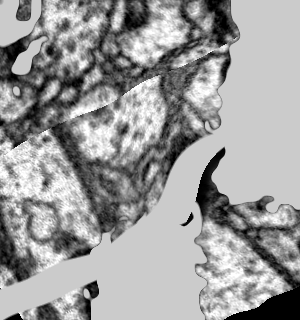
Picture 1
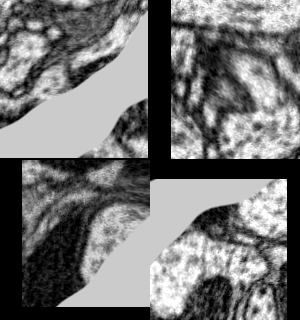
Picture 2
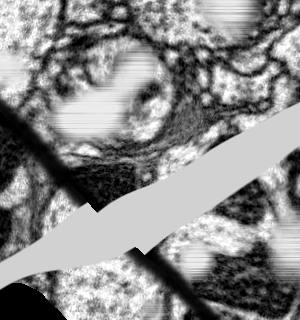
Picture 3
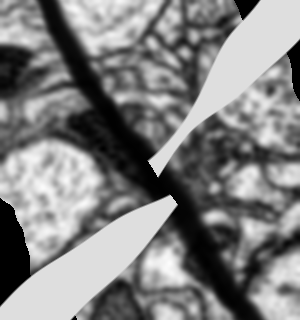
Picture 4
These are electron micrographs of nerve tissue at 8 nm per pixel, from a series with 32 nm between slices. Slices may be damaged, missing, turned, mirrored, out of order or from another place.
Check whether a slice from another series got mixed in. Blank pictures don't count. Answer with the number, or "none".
none

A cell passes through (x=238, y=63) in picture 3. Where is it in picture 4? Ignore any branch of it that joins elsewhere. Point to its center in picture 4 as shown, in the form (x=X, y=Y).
(x=288, y=173)

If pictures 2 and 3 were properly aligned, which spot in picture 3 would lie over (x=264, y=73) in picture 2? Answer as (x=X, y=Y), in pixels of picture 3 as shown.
(x=66, y=86)

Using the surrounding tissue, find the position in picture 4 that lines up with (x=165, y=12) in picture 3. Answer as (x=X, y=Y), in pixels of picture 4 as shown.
(x=246, y=100)

